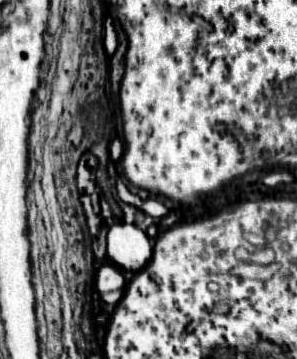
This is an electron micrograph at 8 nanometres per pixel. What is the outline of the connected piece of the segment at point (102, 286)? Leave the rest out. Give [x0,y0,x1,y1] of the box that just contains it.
[97,264,125,294]

